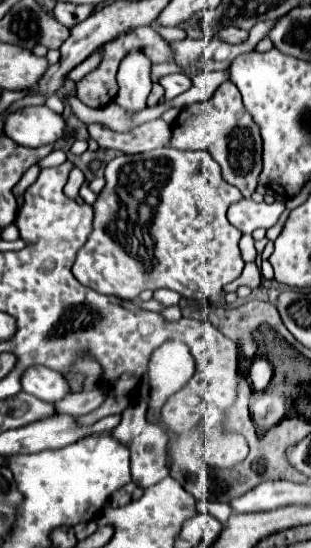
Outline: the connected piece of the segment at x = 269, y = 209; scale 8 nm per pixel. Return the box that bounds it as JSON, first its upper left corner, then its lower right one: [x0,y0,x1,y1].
[227,199,285,233]

